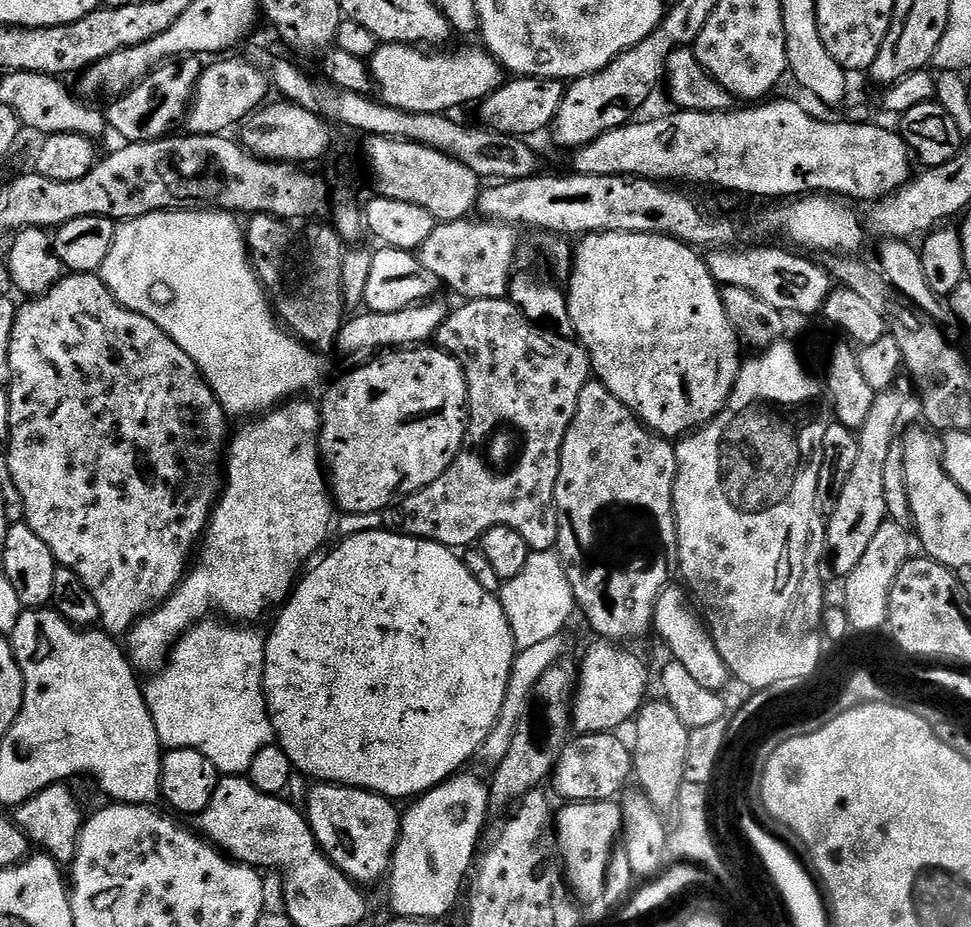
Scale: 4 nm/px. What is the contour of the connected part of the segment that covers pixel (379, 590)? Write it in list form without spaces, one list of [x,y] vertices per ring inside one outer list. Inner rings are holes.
[[[391,530],[359,532],[344,536],[341,541],[317,568],[309,567],[303,573],[302,579],[293,587],[292,595],[279,609],[280,617],[272,633],[267,633],[264,642],[264,697],[268,699],[274,740],[286,758],[290,758],[293,769],[299,775],[301,772],[304,776],[313,776],[313,781],[345,784],[347,788],[365,788],[367,792],[376,792],[393,802],[419,798],[457,775],[467,765],[464,763],[471,756],[475,757],[486,742],[498,721],[511,666],[518,653],[514,634],[504,607],[500,605],[499,595],[482,590],[474,574],[466,570],[463,559],[453,549],[429,540],[402,536]]]

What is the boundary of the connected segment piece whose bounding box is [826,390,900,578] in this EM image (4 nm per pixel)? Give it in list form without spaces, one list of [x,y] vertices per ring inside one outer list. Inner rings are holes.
[[[892,390],[877,391],[864,427],[858,432],[858,459],[854,461],[850,478],[846,478],[846,486],[842,486],[842,494],[836,499],[826,520],[826,548],[830,560],[832,556],[832,568],[840,578],[847,578],[854,566],[858,566],[874,534],[878,534],[878,526],[882,526],[887,517],[886,490],[882,490],[882,465],[886,462],[888,449],[893,447],[892,431],[899,416],[900,400]]]

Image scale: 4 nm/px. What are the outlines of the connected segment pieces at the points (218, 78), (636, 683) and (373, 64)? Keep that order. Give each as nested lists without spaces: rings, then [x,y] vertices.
[[[228,58],[217,59],[220,60],[217,64],[209,63],[196,83],[196,93],[192,95],[192,102],[186,113],[187,131],[193,136],[219,136],[227,133],[227,128],[235,129],[243,125],[269,99],[267,96],[270,85],[262,70],[258,70],[244,58],[224,59]]]
[[[596,642],[600,644],[596,644],[592,649],[589,650],[588,653],[584,656],[584,664],[579,665],[578,668],[578,679],[576,682],[576,694],[574,697],[574,703],[572,705],[572,723],[574,725],[575,731],[580,734],[587,734],[589,732],[616,732],[620,730],[620,727],[623,726],[624,723],[631,721],[633,717],[635,717],[636,713],[640,710],[640,705],[645,703],[646,695],[644,696],[644,691],[648,688],[648,668],[643,664],[642,661],[639,660],[638,657],[635,656],[632,652],[627,652],[627,647],[617,646],[612,642]]]
[[[381,43],[376,52],[370,58],[370,71],[374,85],[375,95],[381,104],[386,107],[394,107],[400,111],[418,114],[448,114],[451,108],[460,108],[463,104],[475,105],[482,102],[489,94],[496,91],[505,83],[506,72],[492,53],[483,47],[456,48],[453,52],[448,50],[425,50],[420,46],[411,44],[385,44]]]

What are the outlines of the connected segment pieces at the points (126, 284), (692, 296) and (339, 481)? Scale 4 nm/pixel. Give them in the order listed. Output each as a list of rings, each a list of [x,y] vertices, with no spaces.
[[[219,210],[151,212],[137,220],[125,220],[116,229],[116,237],[110,246],[110,254],[106,254],[106,262],[102,262],[98,275],[110,290],[110,294],[114,294],[118,303],[150,318],[150,322],[154,322],[154,326],[158,326],[170,338],[174,338],[174,342],[178,342],[178,346],[182,346],[182,350],[186,350],[186,354],[190,354],[190,358],[198,366],[200,375],[210,385],[212,393],[218,398],[218,402],[224,407],[225,413],[229,417],[252,418],[257,414],[270,412],[273,408],[307,393],[304,392],[307,388],[314,387],[320,380],[321,357],[307,344],[289,335],[278,323],[278,317],[266,295],[266,289],[256,276],[256,272],[252,268],[252,261],[248,259],[248,246],[244,243],[245,229],[236,220],[239,219],[233,213]]]
[[[589,232],[579,241],[580,245],[575,245],[574,259],[572,261],[572,274],[567,277],[566,295],[568,297],[568,309],[570,310],[570,318],[573,320],[575,328],[575,339],[579,341],[585,352],[588,353],[588,361],[592,363],[592,370],[595,379],[606,386],[606,390],[610,390],[610,394],[614,394],[614,398],[618,398],[618,402],[622,402],[628,409],[644,423],[645,428],[651,428],[657,436],[665,438],[680,438],[685,434],[705,425],[708,421],[712,420],[724,408],[724,403],[734,390],[734,382],[740,373],[740,366],[742,363],[742,341],[737,335],[736,328],[731,324],[730,318],[726,314],[726,310],[722,306],[722,298],[720,297],[721,285],[717,284],[714,277],[710,274],[708,269],[707,259],[697,249],[693,248],[691,244],[683,244],[680,240],[674,240],[670,236],[656,236],[654,233],[650,234],[634,234],[633,232]]]
[[[413,346],[403,350],[388,350],[348,371],[352,372],[346,373],[337,384],[330,385],[328,393],[324,396],[324,401],[319,401],[318,404],[320,409],[320,458],[322,468],[326,473],[326,483],[330,489],[330,495],[335,507],[339,511],[341,508],[341,513],[383,513],[401,494],[417,492],[420,488],[430,486],[430,482],[442,478],[442,474],[456,461],[457,454],[460,453],[460,449],[465,447],[466,444],[468,383],[464,377],[464,371],[460,368],[460,364],[451,354],[439,346]]]

